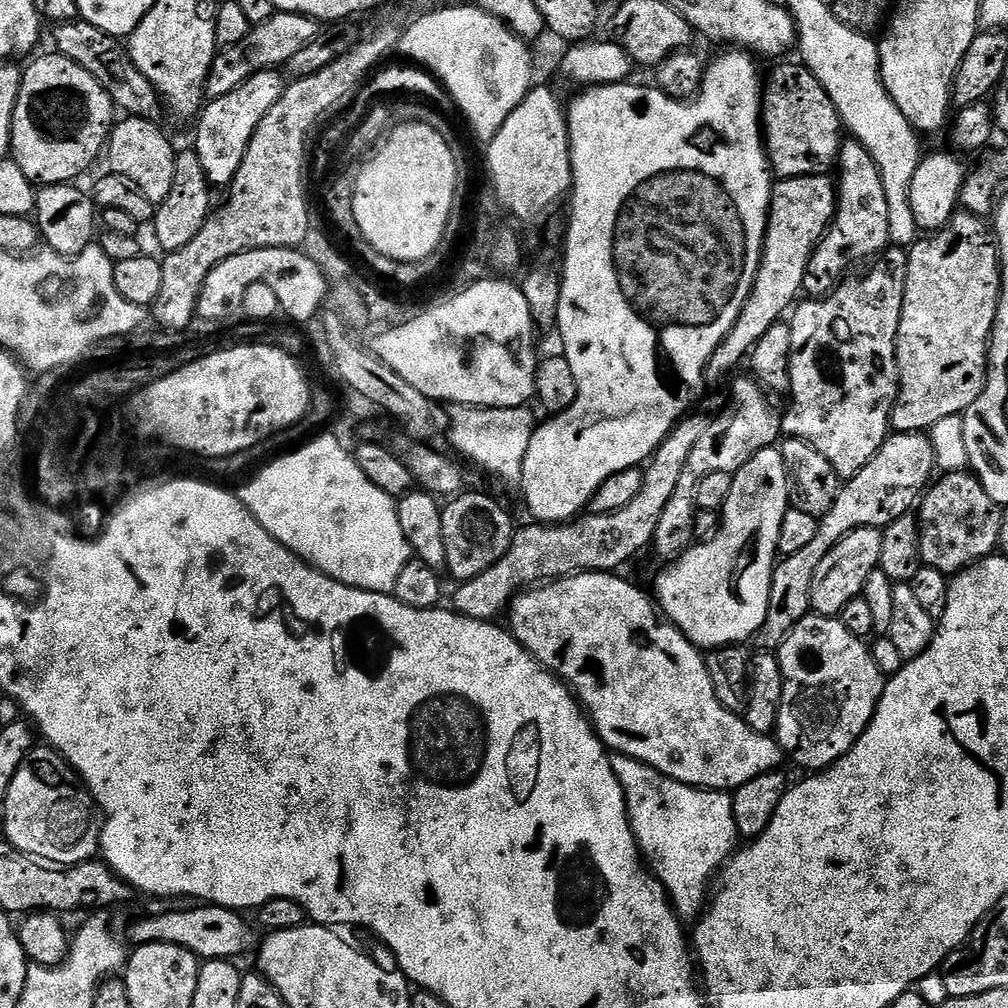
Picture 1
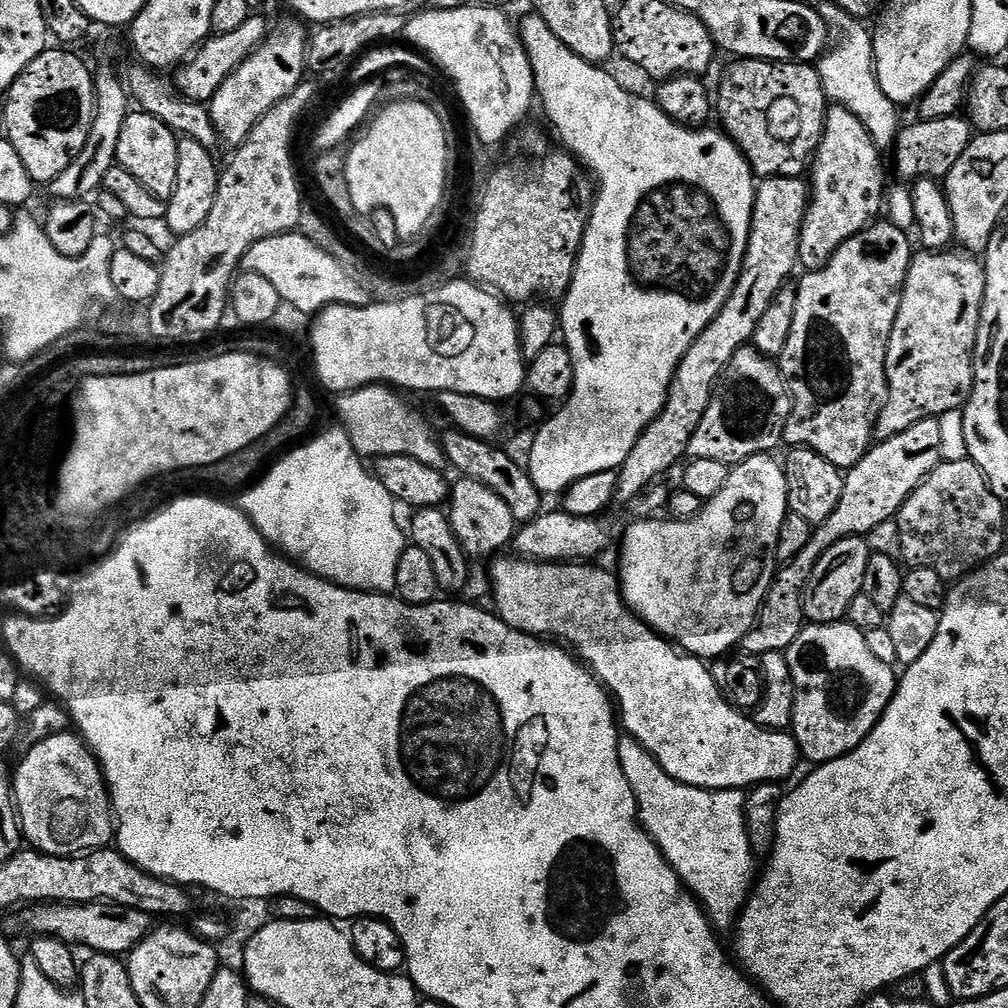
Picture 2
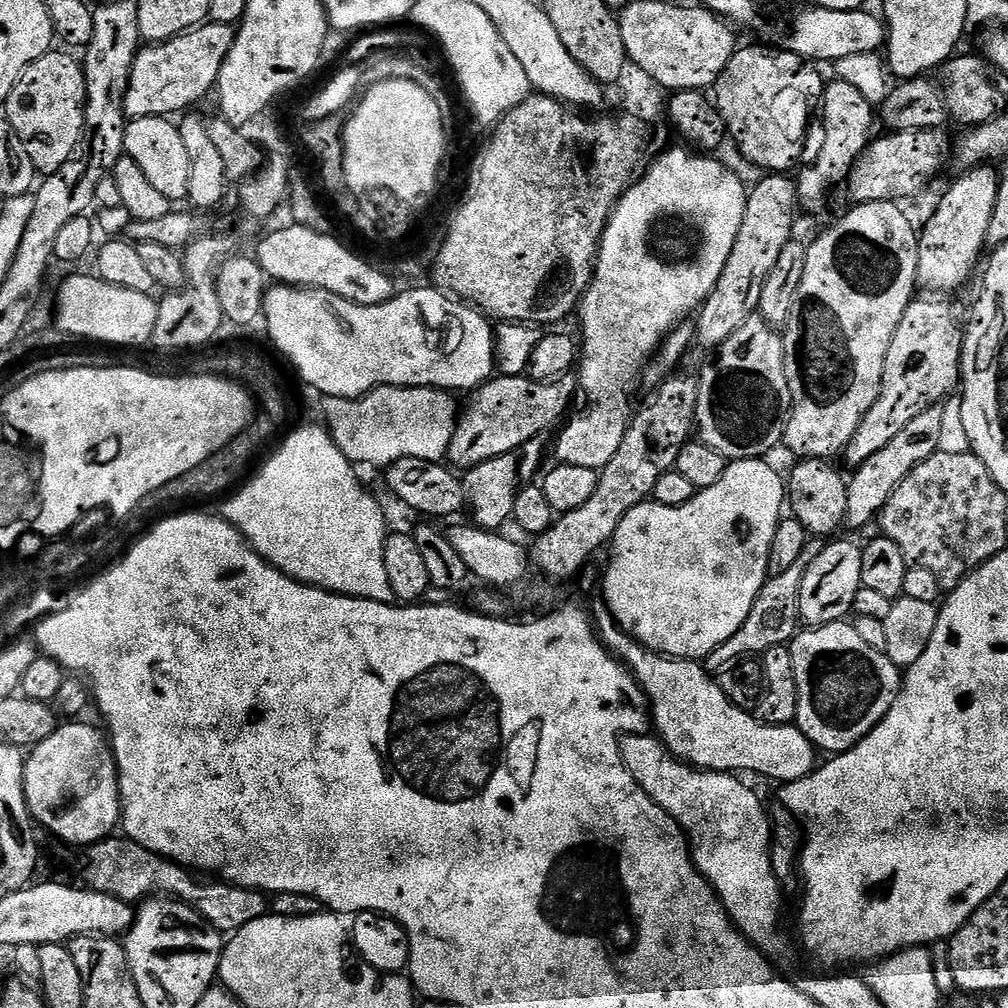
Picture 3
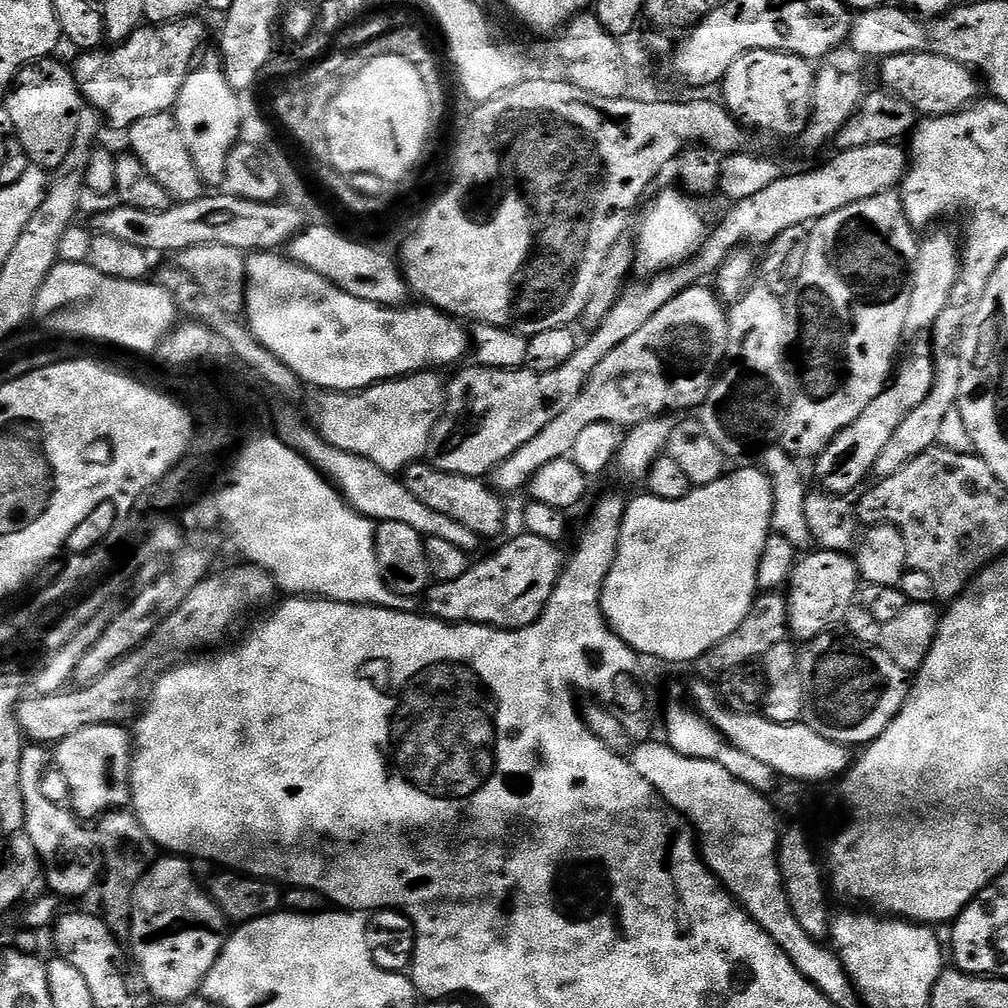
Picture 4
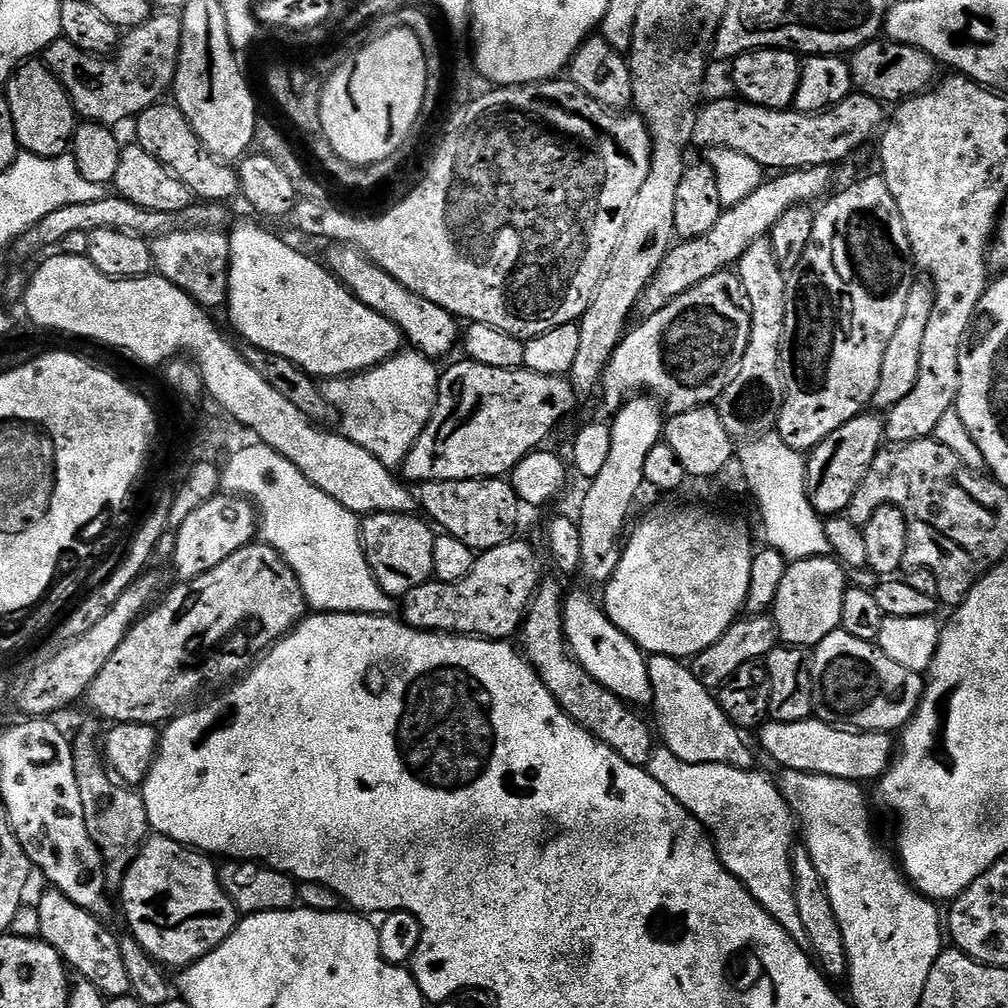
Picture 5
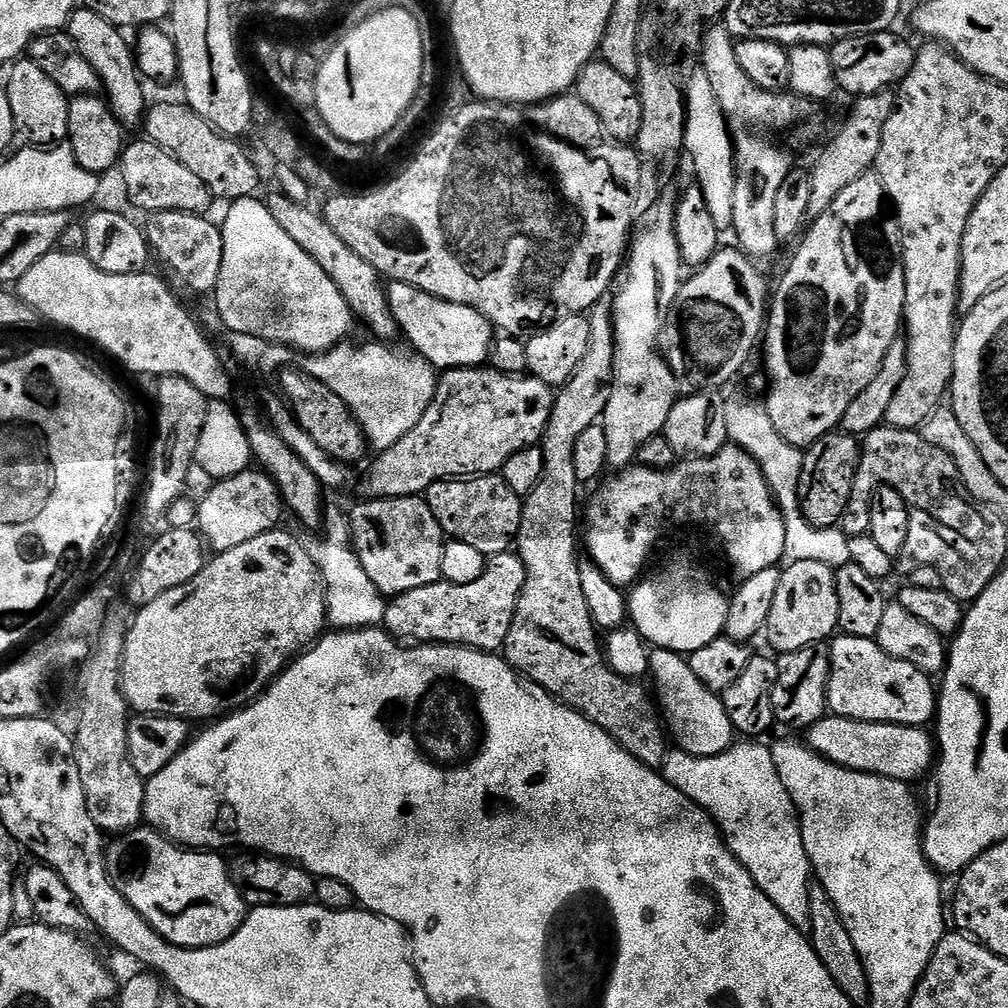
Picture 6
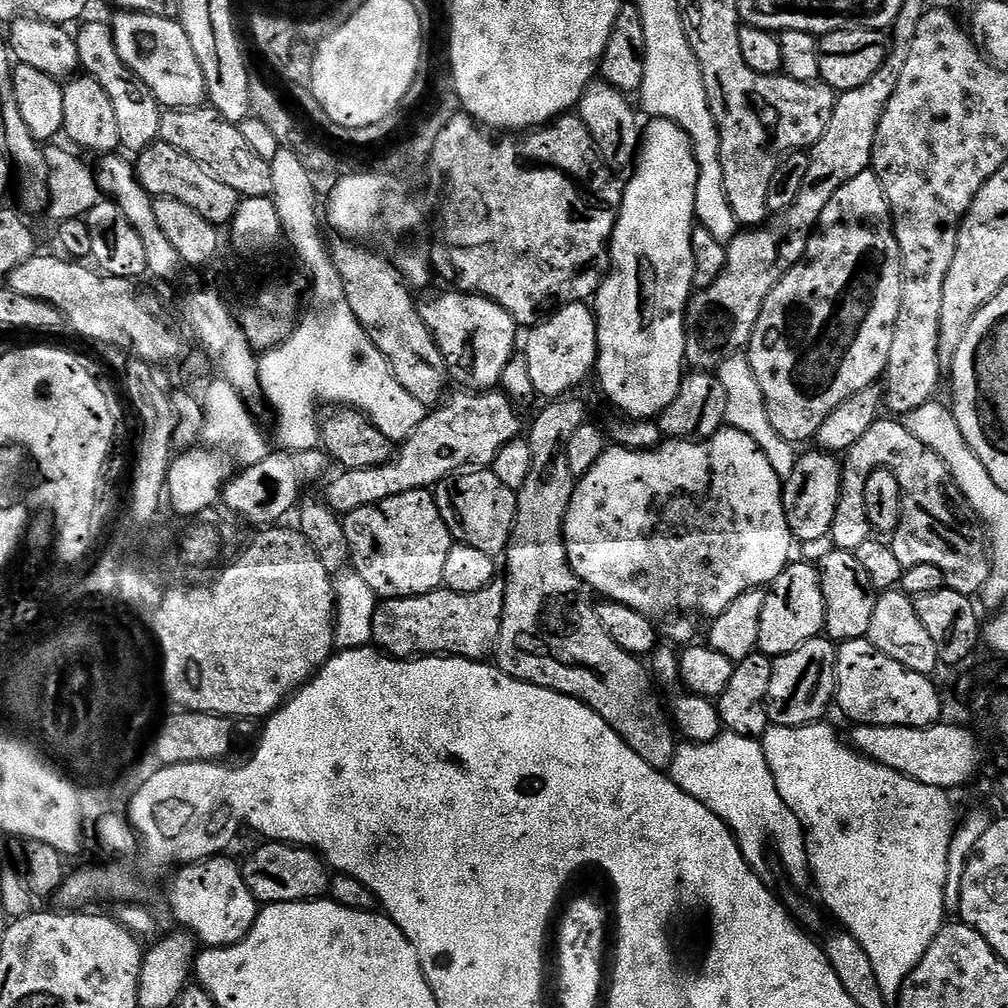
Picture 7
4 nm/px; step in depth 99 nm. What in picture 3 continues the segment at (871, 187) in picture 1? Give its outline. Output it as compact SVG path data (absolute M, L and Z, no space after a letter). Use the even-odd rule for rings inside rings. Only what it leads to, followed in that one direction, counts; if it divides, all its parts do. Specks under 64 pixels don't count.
M829 79L824 86L824 94L818 105L818 112L824 115L824 141L820 144L820 153L812 160L809 168L801 167L798 175L798 200L801 205L804 204L812 212L820 212L824 208L824 199L828 196L828 191L835 184L843 185L849 174L852 172L853 166L856 165L856 159L859 158L864 149L868 147L873 139L872 132L872 116L874 120L874 105L868 101L854 86L850 86L845 80Z

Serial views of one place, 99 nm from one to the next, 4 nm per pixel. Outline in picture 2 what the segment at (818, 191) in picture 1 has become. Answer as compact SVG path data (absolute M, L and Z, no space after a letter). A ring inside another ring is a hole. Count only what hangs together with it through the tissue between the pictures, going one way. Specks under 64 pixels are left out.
M769 176L757 183L750 238L738 282L726 306L722 306L718 318L714 318L714 322L706 326L706 330L692 343L690 350L682 358L672 384L668 387L668 400L664 403L664 408L658 414L658 418L654 418L654 422L646 426L638 442L634 442L634 450L630 450L626 462L620 465L618 469L620 481L616 487L616 500L619 503L622 502L625 506L631 505L648 487L664 478L660 476L666 475L676 463L679 465L685 459L690 438L694 430L698 430L702 422L702 414L706 414L706 408L710 406L712 391L716 388L716 382L720 379L721 373L724 372L734 354L751 341L754 330L758 330L758 324L762 322L762 314L770 310L770 302L774 302L777 294L791 281L788 279L791 278L792 271L797 271L800 262L800 231L804 226L804 215L808 209L809 199L809 185L798 176Z

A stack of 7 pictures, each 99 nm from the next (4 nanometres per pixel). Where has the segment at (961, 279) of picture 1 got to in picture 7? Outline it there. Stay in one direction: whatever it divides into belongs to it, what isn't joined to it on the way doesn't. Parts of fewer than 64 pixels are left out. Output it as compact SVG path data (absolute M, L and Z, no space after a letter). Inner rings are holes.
M815 450L797 455L794 471L783 477L784 513L793 541L801 545L831 537L838 498L842 494L842 464L835 455Z

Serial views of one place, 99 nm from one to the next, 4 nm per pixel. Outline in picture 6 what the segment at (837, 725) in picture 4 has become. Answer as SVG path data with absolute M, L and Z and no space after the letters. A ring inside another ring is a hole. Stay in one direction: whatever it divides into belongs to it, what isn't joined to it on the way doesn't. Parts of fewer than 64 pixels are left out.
M837 635L828 648L828 662L828 712L831 715L915 728L927 725L935 717L938 688L933 677L910 662L886 654L875 640Z

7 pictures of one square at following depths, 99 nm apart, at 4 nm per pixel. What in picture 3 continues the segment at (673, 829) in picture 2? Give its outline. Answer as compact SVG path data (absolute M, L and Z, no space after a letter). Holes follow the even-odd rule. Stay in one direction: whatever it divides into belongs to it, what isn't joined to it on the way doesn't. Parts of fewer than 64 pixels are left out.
M641 734L641 735L638 735L638 736L624 736L623 739L621 739L621 741L620 741L620 753L622 754L622 758L624 759L625 766L628 767L628 769L630 770L630 774L632 775L632 777L634 777L636 779L636 781L642 786L642 790L646 790L646 794L650 794L650 798L654 798L654 802L656 804L660 804L662 806L662 810L666 810L666 814L670 814L671 816L673 816L674 819L676 819L676 823L679 824L680 827L684 829L685 837L687 837L687 839L690 841L690 847L692 849L692 859L693 859L693 861L696 865L696 868L702 873L702 875L704 875L704 877L706 879L708 879L708 885L710 885L710 887L712 887L712 889L715 890L716 896L722 902L722 906L725 908L725 910L728 911L728 917L732 920L733 924L735 924L736 929L739 930L739 932L741 934L743 934L743 936L746 939L748 939L749 942L751 942L754 945L754 947L759 950L759 952L761 952L763 954L763 956L767 956L769 961L771 961L771 963L773 965L781 966L780 964L790 963L791 960L794 959L795 956L796 956L797 945L794 943L794 940L793 940L794 945L792 945L791 938L788 937L787 934L784 933L783 930L779 928L780 911L782 911L783 908L784 908L784 898L786 898L786 896L785 896L785 893L782 891L782 885L781 885L778 877L776 877L774 866L772 865L772 845L773 845L772 831L773 831L773 826L772 826L772 824L769 823L769 813L766 811L765 801L764 802L760 801L759 798L756 797L755 794L752 793L751 790L748 789L747 786L744 785L742 781L740 781L740 780L743 780L743 779L741 779L741 777L739 775L729 774L727 772L705 772L701 769L691 767L691 766L681 762L681 761L673 758L670 755L668 749L664 747L663 743L661 743L661 741L659 739L657 739L657 737L655 735L652 735L652 734Z

